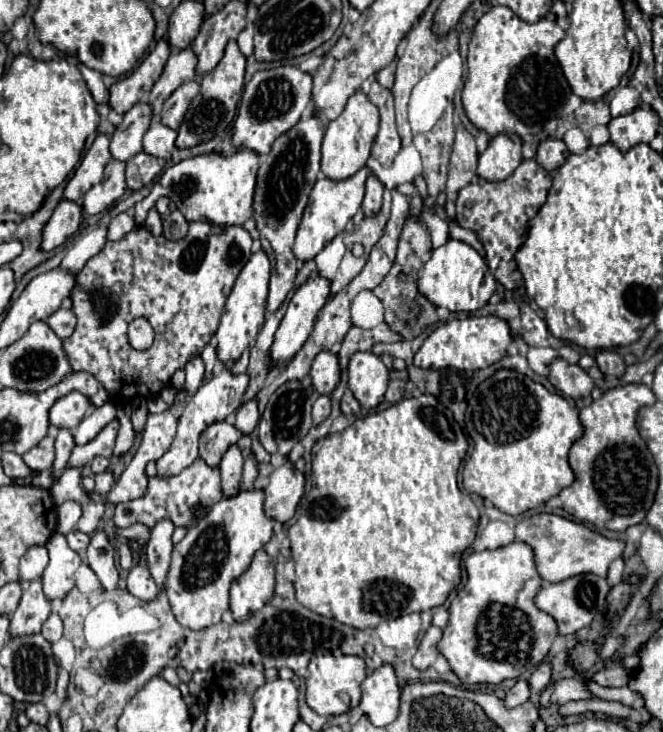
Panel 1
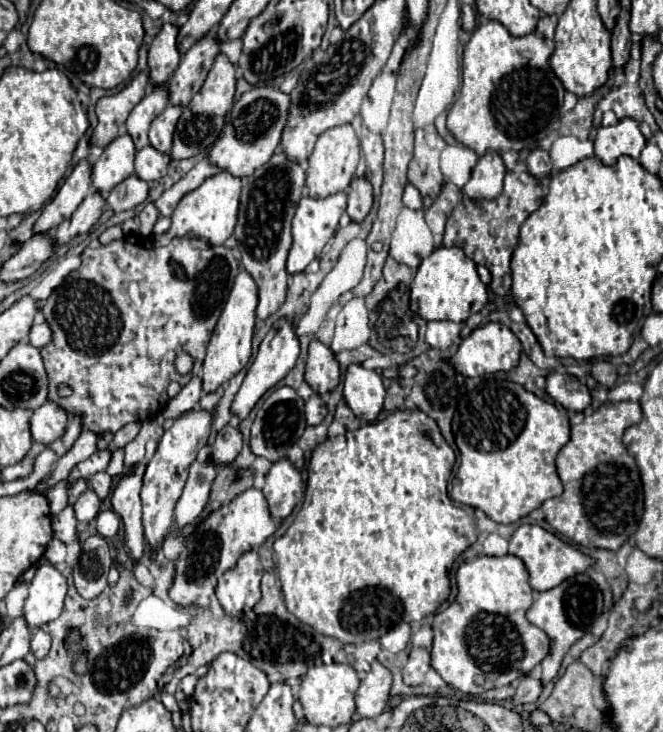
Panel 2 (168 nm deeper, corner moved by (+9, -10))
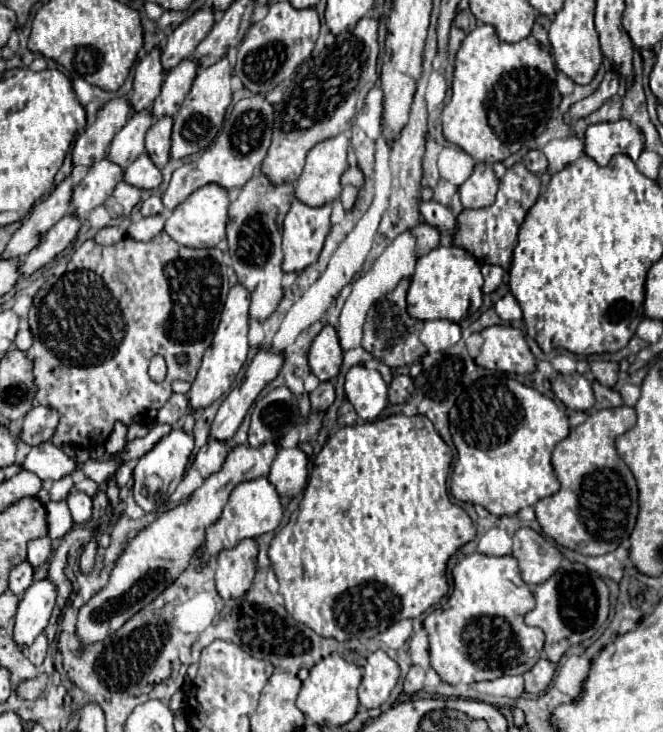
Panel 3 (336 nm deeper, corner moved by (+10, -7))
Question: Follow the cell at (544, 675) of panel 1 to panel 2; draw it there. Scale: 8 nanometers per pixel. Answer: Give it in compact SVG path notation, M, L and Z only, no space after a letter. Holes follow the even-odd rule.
M586 573L574 575L566 581L562 581L558 587L542 591L536 595L526 617L532 625L540 627L550 637L550 653L542 661L542 677L540 677L542 683L548 683L550 679L556 677L556 673L562 665L562 657L568 653L568 649L578 639L582 639L586 633L590 633L596 617L602 615L602 605L604 605L602 591Z

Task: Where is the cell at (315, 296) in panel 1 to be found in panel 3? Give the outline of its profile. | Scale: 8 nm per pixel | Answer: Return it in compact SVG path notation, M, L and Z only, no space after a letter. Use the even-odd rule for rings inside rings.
M261 348L255 358L251 360L241 384L237 390L233 390L221 404L213 424L211 424L211 436L217 440L229 440L237 428L241 426L247 410L259 396L259 392L275 380L275 376L281 370L281 364L285 362L285 356L281 352L271 352Z

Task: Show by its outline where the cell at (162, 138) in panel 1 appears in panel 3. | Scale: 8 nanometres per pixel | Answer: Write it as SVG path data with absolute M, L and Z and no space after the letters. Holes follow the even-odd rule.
M141 154L125 170L125 182L141 190L155 190L161 184L161 170L153 164L153 160L149 160L147 154Z

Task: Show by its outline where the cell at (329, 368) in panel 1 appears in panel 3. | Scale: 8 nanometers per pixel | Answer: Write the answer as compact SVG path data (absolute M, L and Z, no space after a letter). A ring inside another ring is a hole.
M325 326L309 348L309 368L321 382L329 382L339 374L343 362L343 350L333 326Z

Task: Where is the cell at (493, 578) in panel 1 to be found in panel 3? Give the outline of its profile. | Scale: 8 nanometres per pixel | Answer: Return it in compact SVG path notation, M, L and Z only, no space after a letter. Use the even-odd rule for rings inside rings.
M473 552L453 568L453 582L455 588L447 600L447 606L433 610L425 618L431 668L441 676L441 680L447 684L473 684L495 680L505 674L525 674L529 668L533 668L541 656L545 634L541 628L533 628L523 622L525 614L535 608L535 598L519 574L517 560L513 556L485 556Z

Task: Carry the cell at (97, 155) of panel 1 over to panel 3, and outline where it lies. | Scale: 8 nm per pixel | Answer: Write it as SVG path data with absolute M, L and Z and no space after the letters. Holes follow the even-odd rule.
M65 178L49 198L41 200L33 206L29 216L23 220L21 228L9 240L3 258L21 258L29 254L41 240L41 236L53 228L65 214L71 212L71 198L73 198L73 178Z

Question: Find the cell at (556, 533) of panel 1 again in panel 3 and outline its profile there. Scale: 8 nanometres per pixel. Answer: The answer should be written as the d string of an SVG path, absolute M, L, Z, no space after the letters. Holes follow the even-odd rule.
M527 526L519 528L513 536L513 556L519 562L521 578L529 586L549 580L549 576L553 576L553 572L557 572L565 560L565 556L551 542Z

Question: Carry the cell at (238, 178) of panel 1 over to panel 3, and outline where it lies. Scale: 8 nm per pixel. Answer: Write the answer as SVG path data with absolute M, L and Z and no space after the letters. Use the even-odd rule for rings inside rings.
M207 184L195 190L185 202L181 202L165 222L165 232L179 244L189 248L213 248L219 240L225 238L227 228L227 214L229 208L229 192L219 184Z

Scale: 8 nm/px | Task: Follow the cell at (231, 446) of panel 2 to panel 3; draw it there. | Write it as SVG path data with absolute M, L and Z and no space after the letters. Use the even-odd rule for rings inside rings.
M209 438L209 442L199 450L191 466L197 468L203 478L209 478L213 472L217 472L217 468L221 468L227 454L229 454L229 446L225 440Z

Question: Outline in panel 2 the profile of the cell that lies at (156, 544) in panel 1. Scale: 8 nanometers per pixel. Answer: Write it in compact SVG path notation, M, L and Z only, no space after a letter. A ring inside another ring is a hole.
M196 409L196 411L188 411L186 415L180 415L174 425L162 435L158 449L154 453L154 457L148 461L146 471L144 471L144 485L140 491L140 499L142 499L142 523L144 523L144 535L148 539L148 543L152 547L158 547L168 529L174 523L174 507L182 495L184 483L188 479L188 469L192 465L192 461L196 459L198 451L206 445L208 435L210 435L210 419L212 413Z

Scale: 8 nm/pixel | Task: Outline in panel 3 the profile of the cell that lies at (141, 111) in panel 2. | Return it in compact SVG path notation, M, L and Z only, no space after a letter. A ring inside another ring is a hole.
M149 110L133 112L127 124L115 134L107 154L109 160L119 164L121 168L127 168L133 160L137 160L145 152L145 132L151 128L153 122L155 118Z

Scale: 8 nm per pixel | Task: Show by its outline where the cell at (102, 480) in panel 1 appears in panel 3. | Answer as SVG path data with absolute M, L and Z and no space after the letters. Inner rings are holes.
M73 488L71 494L67 496L67 504L69 504L69 510L71 510L71 516L73 516L75 524L85 524L85 522L91 520L91 514L93 514L91 496Z

